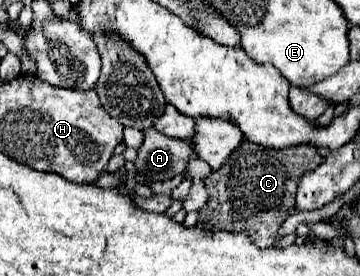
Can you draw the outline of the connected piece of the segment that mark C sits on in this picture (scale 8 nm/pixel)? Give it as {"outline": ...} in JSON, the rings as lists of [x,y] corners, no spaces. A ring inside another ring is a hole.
{"outline":[[[244,140],[230,154],[230,158],[204,180],[208,202],[198,210],[198,222],[214,232],[244,232],[258,248],[272,248],[274,240],[278,238],[278,228],[294,210],[292,204],[300,176],[316,168],[320,160],[322,158],[314,146],[274,150]]]}

